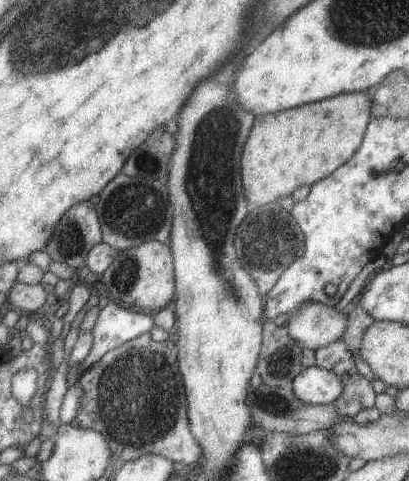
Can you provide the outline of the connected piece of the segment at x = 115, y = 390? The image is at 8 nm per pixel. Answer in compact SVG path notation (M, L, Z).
M148 332L140 334L132 341L109 351L89 370L86 370L80 379L85 391L82 409L71 424L103 433L113 449L114 459L125 463L138 459L144 454L156 454L164 456L171 462L179 461L186 465L190 463L196 465L200 462L201 449L191 432L190 422L186 417L186 401L184 397L170 397L170 395L184 393L180 377L178 377L178 369L176 369L176 345L171 339L155 342L150 339Z

